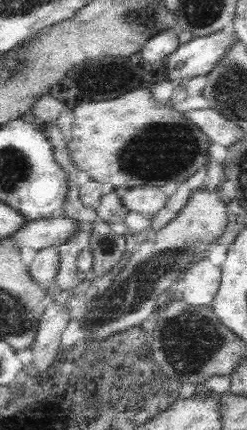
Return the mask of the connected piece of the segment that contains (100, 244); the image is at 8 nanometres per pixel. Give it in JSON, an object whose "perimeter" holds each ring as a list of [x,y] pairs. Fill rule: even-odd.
{"perimeter":[[[105,221],[97,223],[94,226],[91,244],[95,255],[93,273],[97,276],[103,276],[111,272],[125,256],[127,241],[126,235],[117,234],[111,223]]]}

